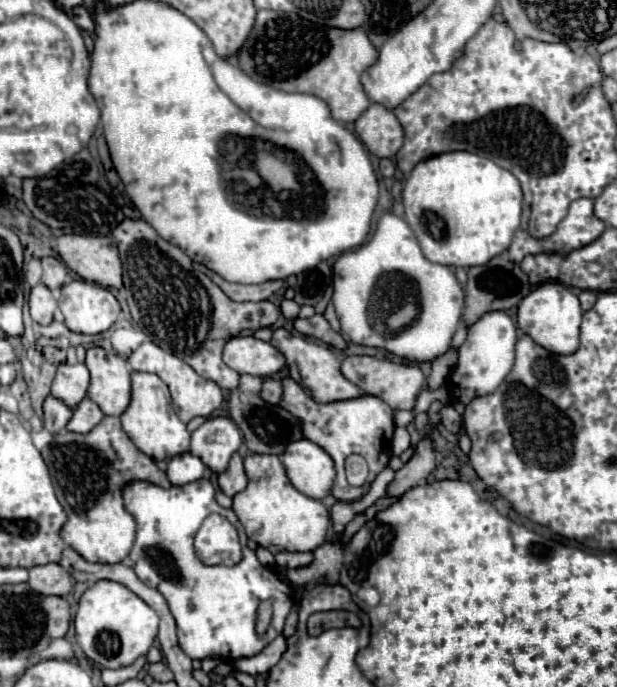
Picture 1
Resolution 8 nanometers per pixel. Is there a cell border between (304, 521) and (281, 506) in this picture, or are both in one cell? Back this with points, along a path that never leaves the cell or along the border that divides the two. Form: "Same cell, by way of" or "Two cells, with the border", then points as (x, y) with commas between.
Same cell, by way of (302, 523)

